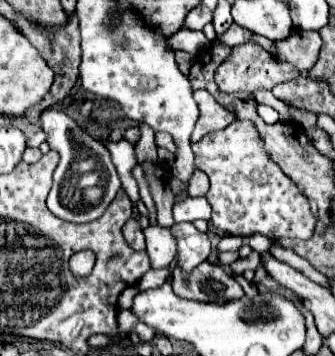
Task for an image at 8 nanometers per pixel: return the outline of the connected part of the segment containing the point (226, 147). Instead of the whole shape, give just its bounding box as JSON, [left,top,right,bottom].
[192,120,316,240]

